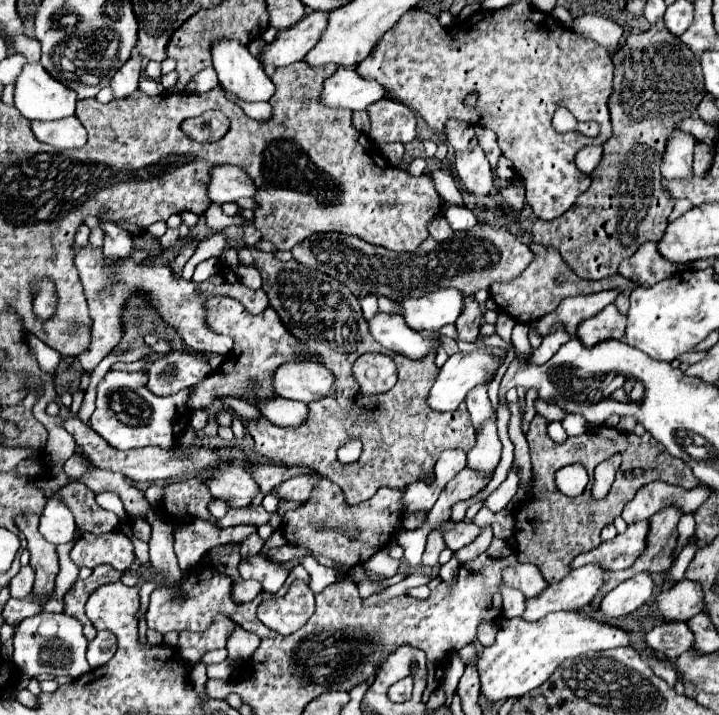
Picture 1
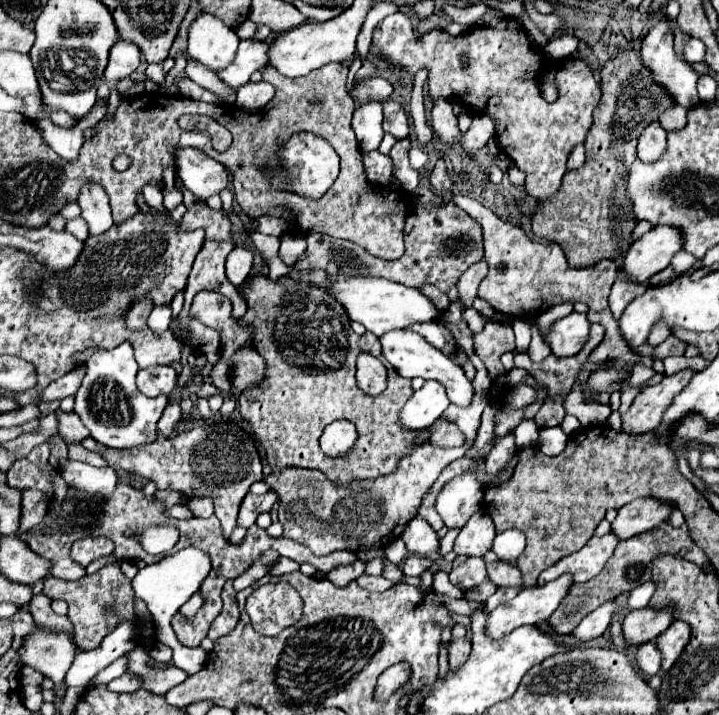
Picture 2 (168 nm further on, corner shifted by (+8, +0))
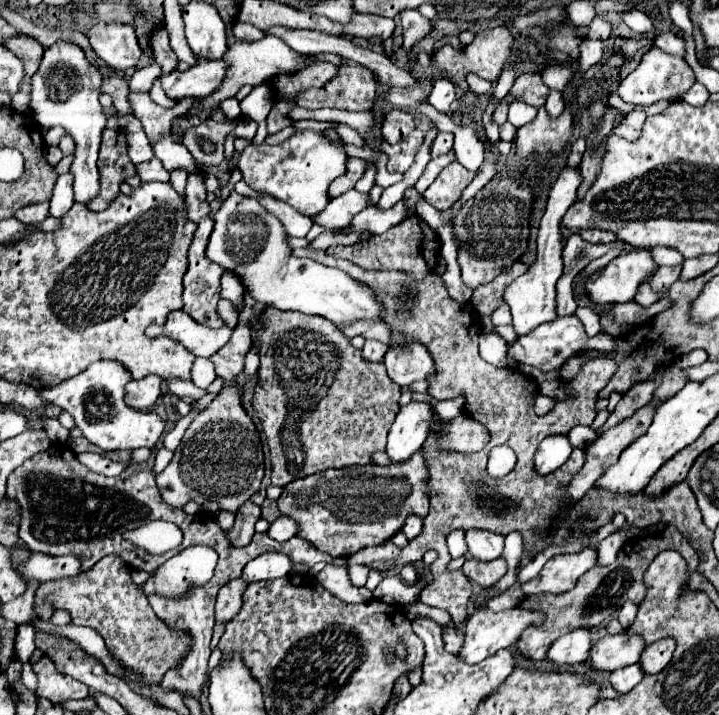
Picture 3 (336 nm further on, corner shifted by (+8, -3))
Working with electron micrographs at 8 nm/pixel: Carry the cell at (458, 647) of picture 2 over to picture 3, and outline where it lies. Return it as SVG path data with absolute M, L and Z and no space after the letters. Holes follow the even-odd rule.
M446 626L442 630L442 640L444 640L444 648L450 654L456 654L462 648L462 630L458 630L456 626Z

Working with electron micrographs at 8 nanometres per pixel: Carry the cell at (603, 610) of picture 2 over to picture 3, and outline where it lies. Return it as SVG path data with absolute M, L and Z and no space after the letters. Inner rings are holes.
M580 628L566 636L560 636L548 648L546 660L556 668L562 668L568 664L580 664L586 660L590 646L592 646L592 632L590 630L586 632L586 628Z

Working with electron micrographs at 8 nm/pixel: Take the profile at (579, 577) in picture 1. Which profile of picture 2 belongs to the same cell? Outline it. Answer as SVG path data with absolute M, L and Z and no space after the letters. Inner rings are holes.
M562 575L546 585L536 585L536 587L526 587L522 589L512 601L498 605L492 613L488 613L488 623L486 623L486 631L492 639L500 639L504 635L508 635L510 631L514 631L516 627L522 625L540 625L544 621L550 619L550 615L558 609L558 605L562 603L562 599L566 597L566 593L570 591L570 585L574 585L574 579L570 575Z

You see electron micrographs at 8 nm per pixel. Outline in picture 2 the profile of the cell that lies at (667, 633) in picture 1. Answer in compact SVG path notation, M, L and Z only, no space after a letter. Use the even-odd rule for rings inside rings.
M654 641L642 643L638 653L636 653L636 659L638 659L638 665L640 665L642 673L646 673L646 675L656 675L661 669L662 657L660 657Z

